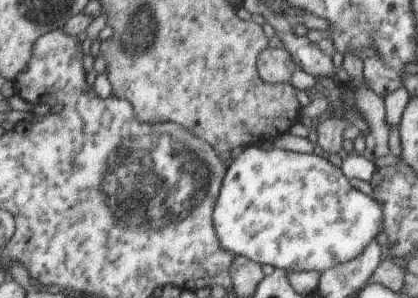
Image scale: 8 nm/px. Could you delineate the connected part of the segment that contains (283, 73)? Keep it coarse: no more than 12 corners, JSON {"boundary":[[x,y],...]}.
{"boundary":[[268,47],[258,59],[268,83],[287,83],[298,70],[290,52]]}

